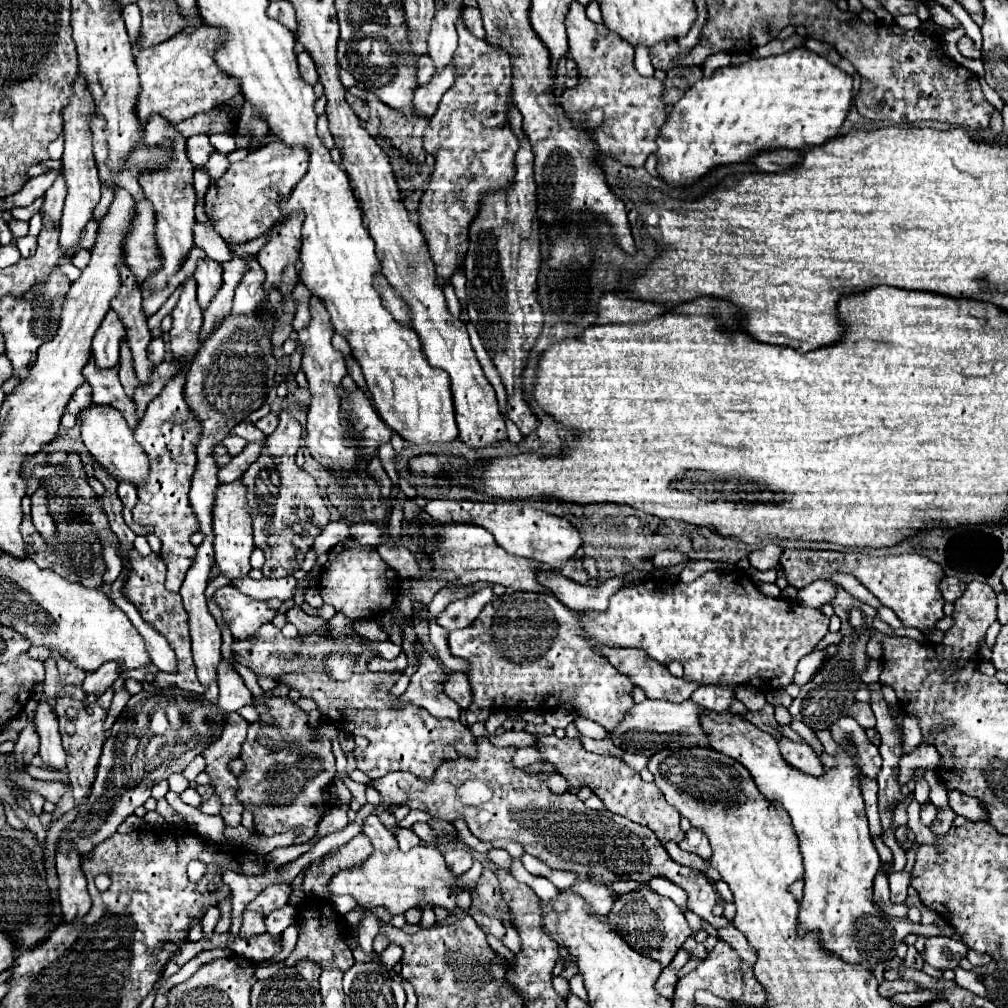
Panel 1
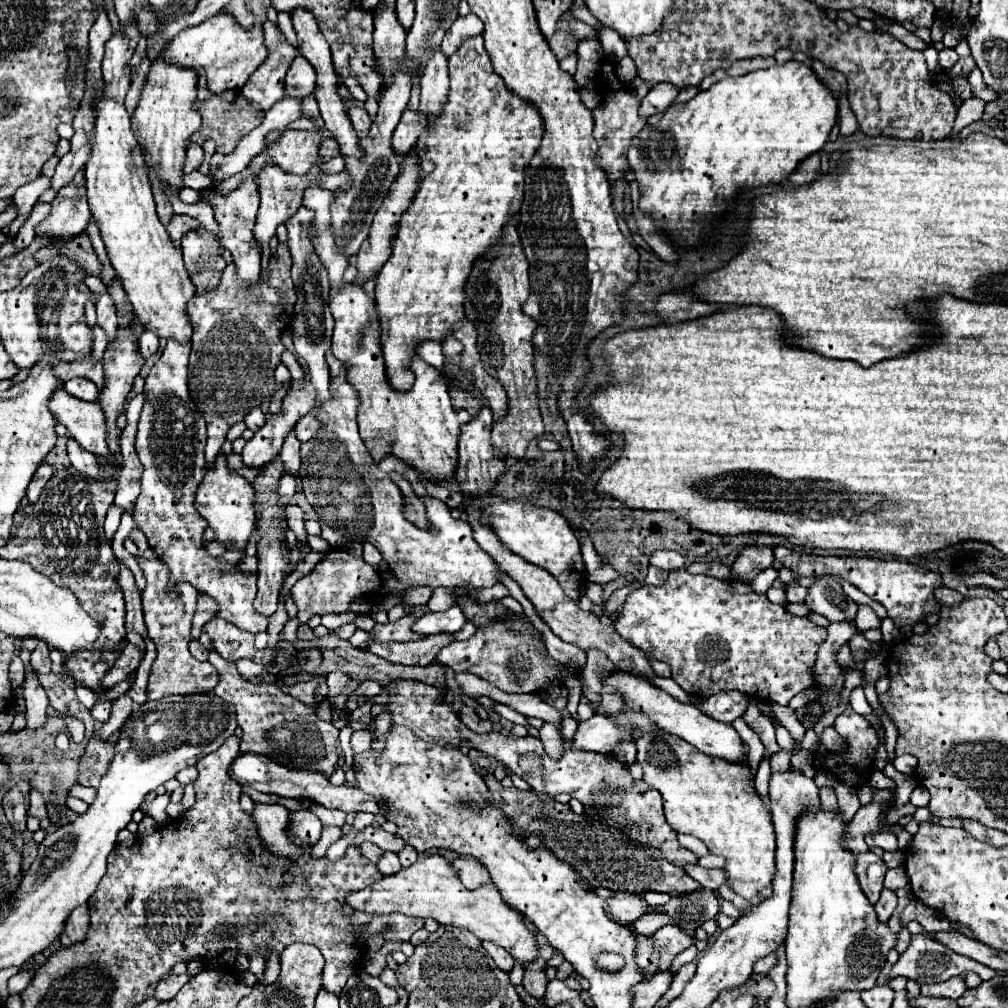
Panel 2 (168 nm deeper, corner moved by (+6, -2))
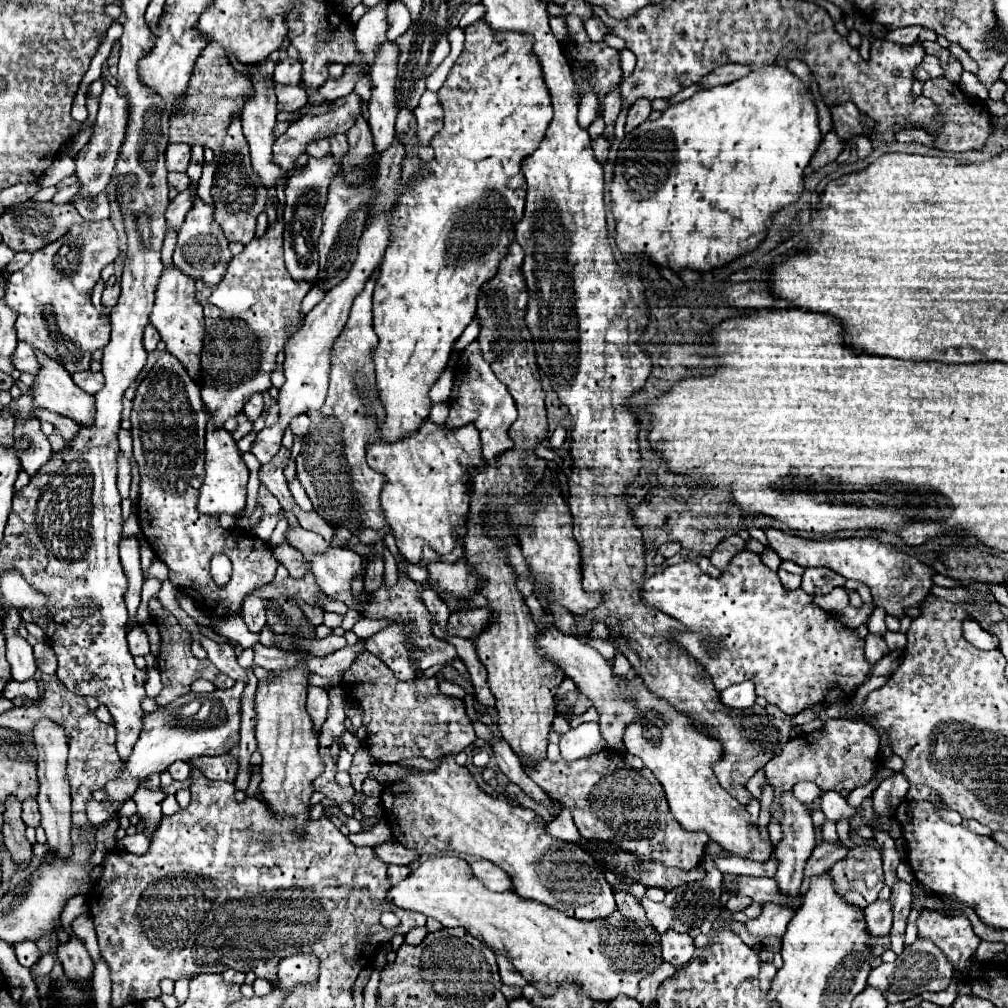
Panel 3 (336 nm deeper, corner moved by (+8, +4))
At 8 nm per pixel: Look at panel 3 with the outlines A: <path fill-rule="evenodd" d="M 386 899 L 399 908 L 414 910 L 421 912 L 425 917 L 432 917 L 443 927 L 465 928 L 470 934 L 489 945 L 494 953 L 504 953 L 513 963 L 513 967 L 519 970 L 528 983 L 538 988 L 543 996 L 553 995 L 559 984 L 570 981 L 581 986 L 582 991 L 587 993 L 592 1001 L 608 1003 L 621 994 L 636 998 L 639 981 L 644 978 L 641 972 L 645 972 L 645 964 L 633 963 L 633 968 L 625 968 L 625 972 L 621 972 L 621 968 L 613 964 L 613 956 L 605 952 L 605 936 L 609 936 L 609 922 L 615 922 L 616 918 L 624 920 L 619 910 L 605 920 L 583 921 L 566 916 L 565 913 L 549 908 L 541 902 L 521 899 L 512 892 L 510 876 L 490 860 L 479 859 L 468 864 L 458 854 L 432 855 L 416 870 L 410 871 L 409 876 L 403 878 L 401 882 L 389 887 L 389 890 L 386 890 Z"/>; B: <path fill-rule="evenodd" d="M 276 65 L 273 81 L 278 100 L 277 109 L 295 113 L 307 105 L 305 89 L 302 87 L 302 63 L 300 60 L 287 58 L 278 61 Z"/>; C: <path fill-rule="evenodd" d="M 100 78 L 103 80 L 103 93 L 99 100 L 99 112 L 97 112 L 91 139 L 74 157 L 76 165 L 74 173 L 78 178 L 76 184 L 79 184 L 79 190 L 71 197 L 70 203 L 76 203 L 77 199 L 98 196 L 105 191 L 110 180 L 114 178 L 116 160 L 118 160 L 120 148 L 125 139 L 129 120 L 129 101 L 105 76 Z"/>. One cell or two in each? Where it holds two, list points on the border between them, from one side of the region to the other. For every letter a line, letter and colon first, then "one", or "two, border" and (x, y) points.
A: two, border (469, 864), (472, 873), (491, 890), (511, 890)
B: two, border (274, 83), (288, 84), (301, 86)
C: one

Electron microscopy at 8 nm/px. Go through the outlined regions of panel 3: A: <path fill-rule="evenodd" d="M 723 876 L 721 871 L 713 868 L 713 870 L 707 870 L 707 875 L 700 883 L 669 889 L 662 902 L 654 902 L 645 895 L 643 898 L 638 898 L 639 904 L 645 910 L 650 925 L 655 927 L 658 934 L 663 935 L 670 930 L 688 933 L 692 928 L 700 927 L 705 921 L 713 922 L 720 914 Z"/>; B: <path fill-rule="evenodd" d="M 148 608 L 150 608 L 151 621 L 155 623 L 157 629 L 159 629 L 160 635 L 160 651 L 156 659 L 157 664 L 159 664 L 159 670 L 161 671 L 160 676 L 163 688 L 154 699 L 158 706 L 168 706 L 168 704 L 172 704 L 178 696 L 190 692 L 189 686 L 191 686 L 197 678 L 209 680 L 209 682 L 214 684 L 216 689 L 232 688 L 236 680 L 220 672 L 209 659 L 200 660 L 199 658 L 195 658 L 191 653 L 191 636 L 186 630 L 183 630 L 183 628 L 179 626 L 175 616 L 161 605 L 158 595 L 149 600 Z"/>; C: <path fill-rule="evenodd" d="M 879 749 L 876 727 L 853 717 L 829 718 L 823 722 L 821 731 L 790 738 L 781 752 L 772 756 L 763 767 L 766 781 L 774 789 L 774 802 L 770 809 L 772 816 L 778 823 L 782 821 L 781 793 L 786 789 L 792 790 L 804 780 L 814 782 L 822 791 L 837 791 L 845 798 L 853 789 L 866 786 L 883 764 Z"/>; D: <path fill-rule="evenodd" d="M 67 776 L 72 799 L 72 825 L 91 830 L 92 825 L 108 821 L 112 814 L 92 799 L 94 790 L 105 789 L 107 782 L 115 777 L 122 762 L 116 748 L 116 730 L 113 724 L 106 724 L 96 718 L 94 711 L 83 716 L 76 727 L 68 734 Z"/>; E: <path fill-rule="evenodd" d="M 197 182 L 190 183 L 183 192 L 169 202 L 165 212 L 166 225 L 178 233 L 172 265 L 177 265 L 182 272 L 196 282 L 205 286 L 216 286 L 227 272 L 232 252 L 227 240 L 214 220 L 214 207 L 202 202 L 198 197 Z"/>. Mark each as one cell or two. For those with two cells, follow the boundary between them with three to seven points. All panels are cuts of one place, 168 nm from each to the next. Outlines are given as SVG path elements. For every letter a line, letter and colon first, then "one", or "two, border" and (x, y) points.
A: one
B: one
C: one
D: two, border (91, 799), (85, 803), (86, 818), (91, 825)
E: two, border (197, 196), (193, 201), (193, 205), (186, 212), (177, 232)

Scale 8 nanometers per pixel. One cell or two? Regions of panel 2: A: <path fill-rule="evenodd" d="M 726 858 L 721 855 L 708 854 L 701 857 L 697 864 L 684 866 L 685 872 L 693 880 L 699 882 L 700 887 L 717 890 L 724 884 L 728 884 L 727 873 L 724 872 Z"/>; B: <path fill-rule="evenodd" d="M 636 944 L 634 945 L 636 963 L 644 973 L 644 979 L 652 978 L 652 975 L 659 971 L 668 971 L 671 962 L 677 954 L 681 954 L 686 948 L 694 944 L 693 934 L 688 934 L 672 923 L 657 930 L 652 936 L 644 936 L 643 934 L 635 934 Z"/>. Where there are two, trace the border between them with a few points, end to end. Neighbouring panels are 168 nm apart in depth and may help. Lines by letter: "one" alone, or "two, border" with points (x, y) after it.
A: two, border (698, 862), (700, 865), (708, 868), (723, 869)
B: two, border (650, 937), (649, 939), (659, 955), (660, 970)

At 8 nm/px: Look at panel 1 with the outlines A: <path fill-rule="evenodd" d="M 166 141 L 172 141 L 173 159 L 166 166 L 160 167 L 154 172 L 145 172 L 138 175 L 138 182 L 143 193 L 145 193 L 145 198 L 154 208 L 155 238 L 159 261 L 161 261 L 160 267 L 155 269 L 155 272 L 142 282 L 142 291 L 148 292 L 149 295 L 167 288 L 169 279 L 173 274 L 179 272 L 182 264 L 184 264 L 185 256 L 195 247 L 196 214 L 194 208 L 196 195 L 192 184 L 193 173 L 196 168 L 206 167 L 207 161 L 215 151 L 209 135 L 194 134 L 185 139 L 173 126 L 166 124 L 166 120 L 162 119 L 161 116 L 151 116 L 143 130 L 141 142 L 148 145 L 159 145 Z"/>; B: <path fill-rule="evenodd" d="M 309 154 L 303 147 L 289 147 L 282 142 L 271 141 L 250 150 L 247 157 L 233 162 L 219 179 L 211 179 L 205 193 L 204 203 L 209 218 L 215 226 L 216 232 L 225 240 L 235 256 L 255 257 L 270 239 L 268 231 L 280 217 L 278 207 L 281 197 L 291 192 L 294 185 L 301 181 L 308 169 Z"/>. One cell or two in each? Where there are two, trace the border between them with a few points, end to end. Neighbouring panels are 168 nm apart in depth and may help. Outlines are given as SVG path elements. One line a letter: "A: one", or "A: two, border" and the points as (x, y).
A: two, border (186, 139), (186, 157), (195, 168)
B: two, border (267, 233), (265, 232), (248, 241), (229, 245)

